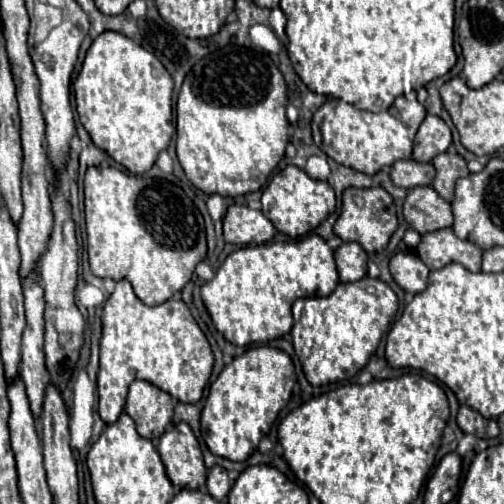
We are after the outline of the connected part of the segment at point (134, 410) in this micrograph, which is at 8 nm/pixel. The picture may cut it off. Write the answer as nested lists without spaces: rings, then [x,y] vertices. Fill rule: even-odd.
[[[134,380],[130,384],[124,410],[136,422],[138,434],[156,442],[172,420],[174,400],[158,386],[146,380]]]

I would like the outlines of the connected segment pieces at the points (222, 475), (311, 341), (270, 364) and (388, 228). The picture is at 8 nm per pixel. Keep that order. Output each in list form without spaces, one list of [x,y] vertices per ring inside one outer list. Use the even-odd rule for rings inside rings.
[[[214,466],[210,472],[208,472],[208,492],[216,498],[216,500],[226,500],[228,492],[230,492],[230,478],[228,478],[228,472],[222,468],[222,466]]]
[[[380,278],[338,284],[330,296],[300,298],[292,306],[292,342],[312,386],[334,384],[356,376],[376,352],[384,332],[388,332],[398,310],[394,290]]]
[[[258,346],[236,356],[212,382],[202,410],[200,434],[210,452],[244,462],[258,448],[260,438],[268,434],[278,412],[288,404],[294,384],[294,364],[284,350]]]
[[[346,188],[342,194],[342,212],[334,224],[334,234],[344,242],[358,242],[372,256],[386,248],[398,228],[394,198],[384,188]]]

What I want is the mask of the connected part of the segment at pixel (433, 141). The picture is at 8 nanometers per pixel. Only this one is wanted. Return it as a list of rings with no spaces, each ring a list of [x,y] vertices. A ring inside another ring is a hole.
[[[428,114],[414,138],[412,158],[416,162],[432,162],[436,154],[442,154],[448,150],[450,142],[452,142],[452,132],[446,126],[446,122],[438,116]]]

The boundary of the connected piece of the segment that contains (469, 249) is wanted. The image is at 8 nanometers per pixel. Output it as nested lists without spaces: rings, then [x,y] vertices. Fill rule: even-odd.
[[[452,228],[424,234],[420,244],[416,246],[416,252],[430,270],[440,270],[450,262],[458,262],[470,272],[480,270],[482,248],[474,246],[472,242],[460,240]]]

